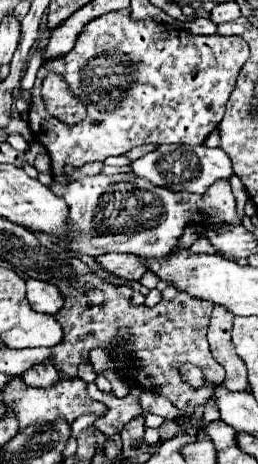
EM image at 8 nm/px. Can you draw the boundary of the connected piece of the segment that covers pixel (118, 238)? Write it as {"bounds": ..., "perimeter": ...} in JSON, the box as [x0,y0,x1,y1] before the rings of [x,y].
{"bounds":[49,173,239,257],"perimeter":[[[133,173],[81,177],[69,185],[53,181],[49,189],[69,205],[69,223],[73,227],[69,249],[85,255],[133,253],[141,257],[163,257],[177,247],[187,225],[197,223],[209,227],[217,223],[239,223],[235,197],[225,179],[215,181],[203,195],[175,193],[141,177],[133,177]]]}

